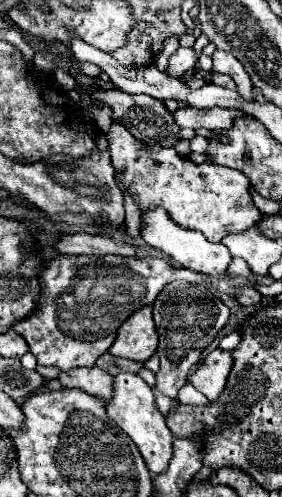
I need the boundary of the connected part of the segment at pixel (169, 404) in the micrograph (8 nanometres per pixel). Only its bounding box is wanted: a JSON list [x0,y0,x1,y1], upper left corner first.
[156,396,178,416]

